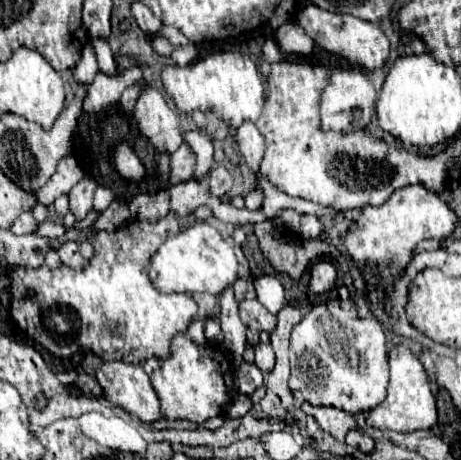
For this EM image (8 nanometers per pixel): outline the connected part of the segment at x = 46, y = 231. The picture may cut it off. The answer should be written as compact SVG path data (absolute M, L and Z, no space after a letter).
M46 219L46 221L38 223L38 227L36 227L36 231L34 231L34 233L36 233L36 235L42 235L42 237L62 237L62 235L66 233L66 227Z

